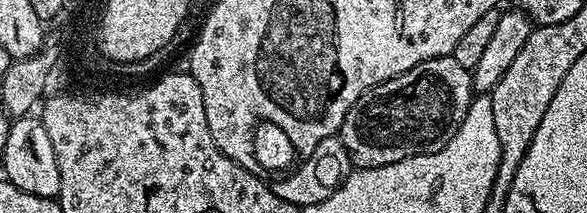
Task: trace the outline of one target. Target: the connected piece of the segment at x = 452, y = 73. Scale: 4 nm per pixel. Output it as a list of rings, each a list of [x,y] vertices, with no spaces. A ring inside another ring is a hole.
[[[439,55],[414,65],[414,69],[406,69],[406,73],[398,77],[363,91],[358,101],[354,101],[350,113],[346,113],[338,138],[342,145],[346,145],[346,153],[357,168],[394,165],[394,161],[406,161],[406,157],[438,153],[438,149],[445,147],[450,137],[458,133],[473,98],[472,72],[462,69],[462,65],[458,65],[452,55]]]

